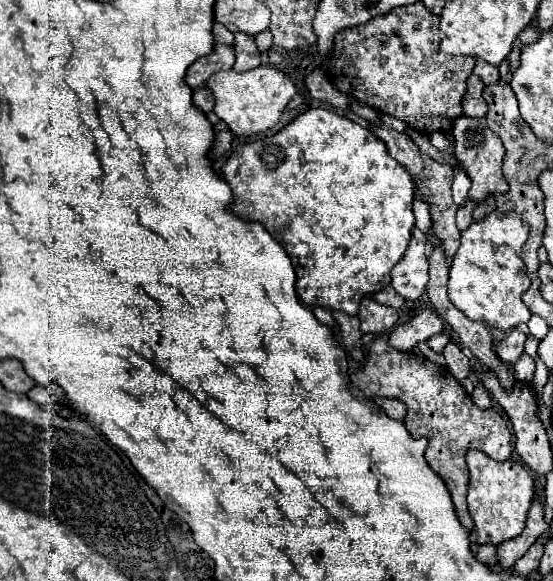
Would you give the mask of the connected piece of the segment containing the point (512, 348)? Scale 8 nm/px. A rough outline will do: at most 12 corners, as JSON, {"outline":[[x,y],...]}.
{"outline":[[518,328],[496,344],[504,362],[516,362],[524,352],[526,334]]}

